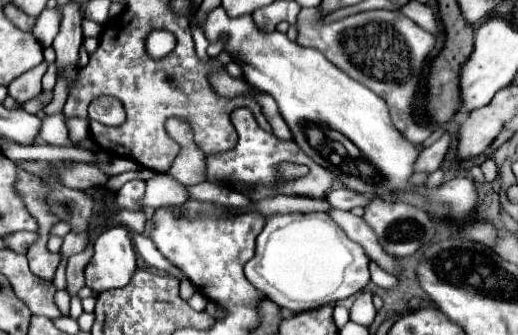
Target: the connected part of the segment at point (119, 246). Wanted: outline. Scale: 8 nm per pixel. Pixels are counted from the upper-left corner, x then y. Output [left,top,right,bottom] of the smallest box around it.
[85,226,135,292]

